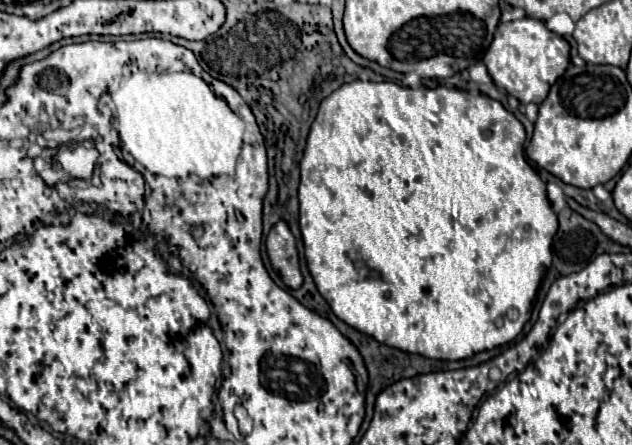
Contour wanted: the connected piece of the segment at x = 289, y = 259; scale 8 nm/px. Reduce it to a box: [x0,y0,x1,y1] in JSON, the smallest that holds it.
[266,222,304,290]

